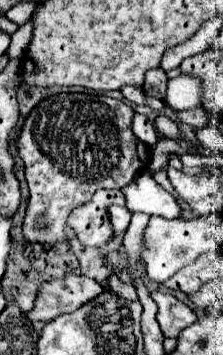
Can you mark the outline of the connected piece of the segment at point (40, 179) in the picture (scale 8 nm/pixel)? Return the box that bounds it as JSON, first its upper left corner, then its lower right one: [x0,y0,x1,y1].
[17,94,151,242]

